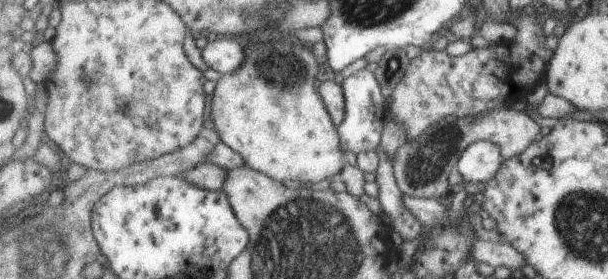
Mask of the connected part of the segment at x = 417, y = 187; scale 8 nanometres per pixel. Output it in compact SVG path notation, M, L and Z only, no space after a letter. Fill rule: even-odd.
M504 106L502 109L495 109L490 112L484 112L482 116L473 118L461 118L458 116L444 118L436 124L432 124L426 132L422 133L416 140L403 140L401 146L396 150L392 167L397 185L403 194L417 198L438 198L444 195L451 187L448 183L450 173L457 169L459 159L463 156L463 151L473 142L478 140L493 141L499 145L502 159L510 159L524 153L536 139L539 139L540 125L528 115L526 111L516 111L510 106Z

